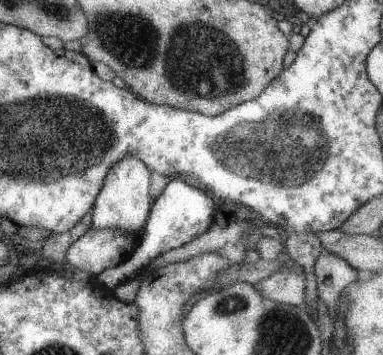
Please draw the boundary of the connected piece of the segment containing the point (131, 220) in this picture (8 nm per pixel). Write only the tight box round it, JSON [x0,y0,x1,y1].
[92,156,153,234]

